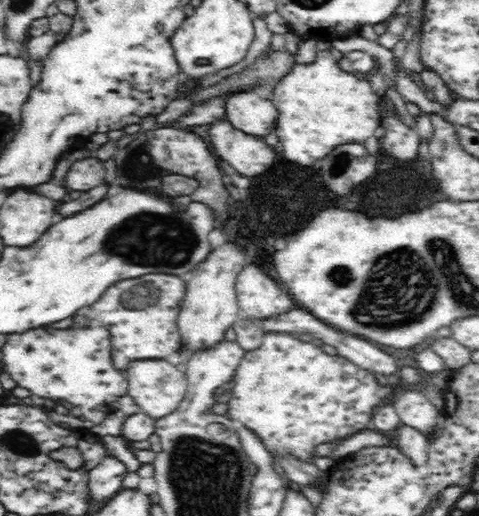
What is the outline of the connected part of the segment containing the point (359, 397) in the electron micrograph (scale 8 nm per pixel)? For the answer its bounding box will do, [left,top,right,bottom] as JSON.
[228,333,392,462]

